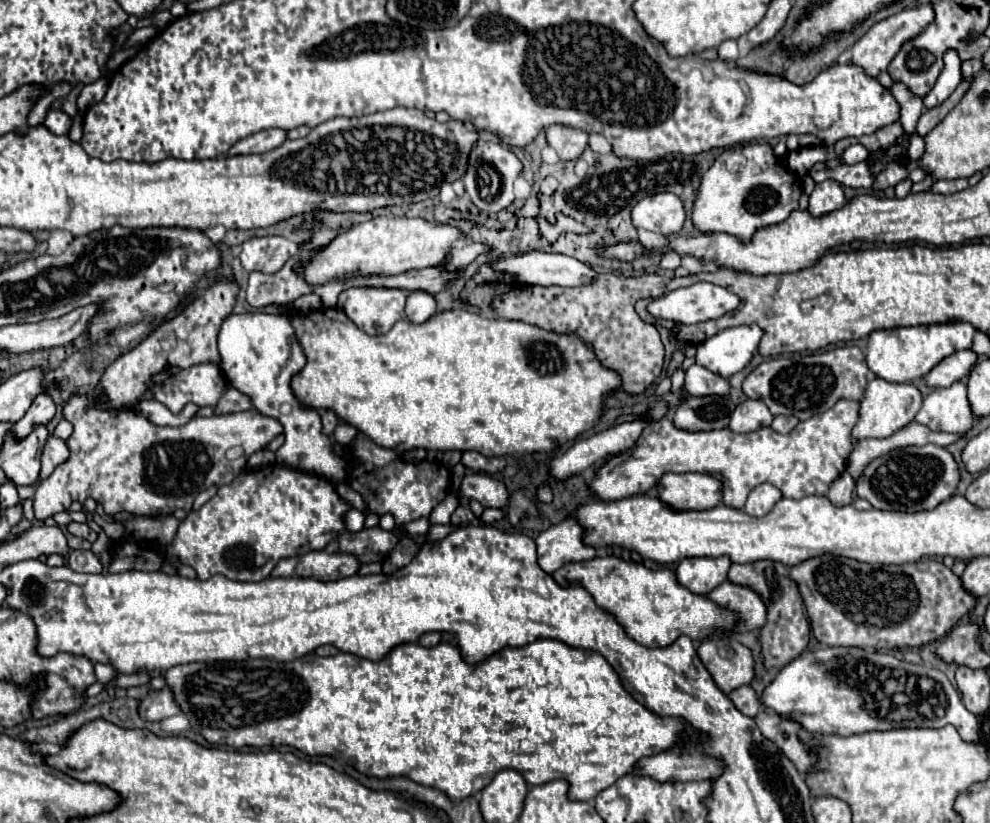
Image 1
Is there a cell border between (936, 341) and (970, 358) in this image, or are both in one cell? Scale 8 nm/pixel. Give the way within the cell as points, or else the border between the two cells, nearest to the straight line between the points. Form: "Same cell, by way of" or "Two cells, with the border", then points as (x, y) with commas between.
Two cells, with the border (922, 381), (942, 359), (946, 359), (946, 357), (958, 351), (972, 348)

